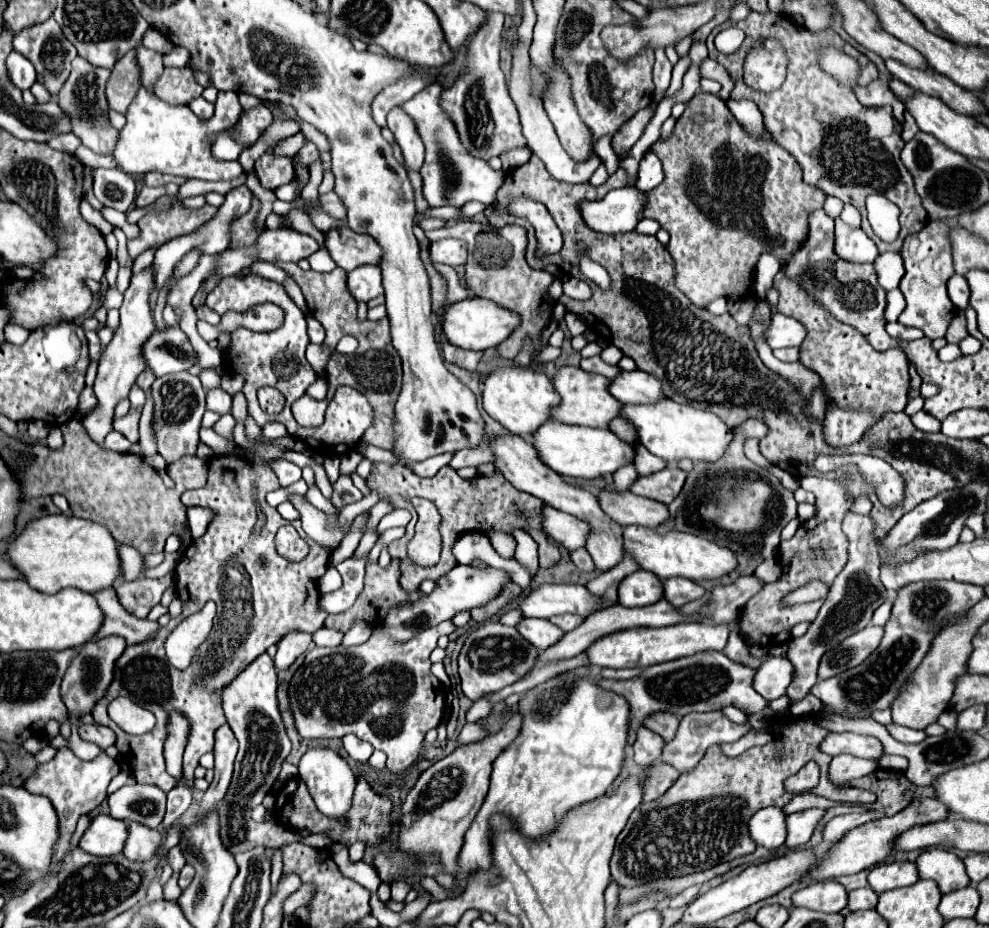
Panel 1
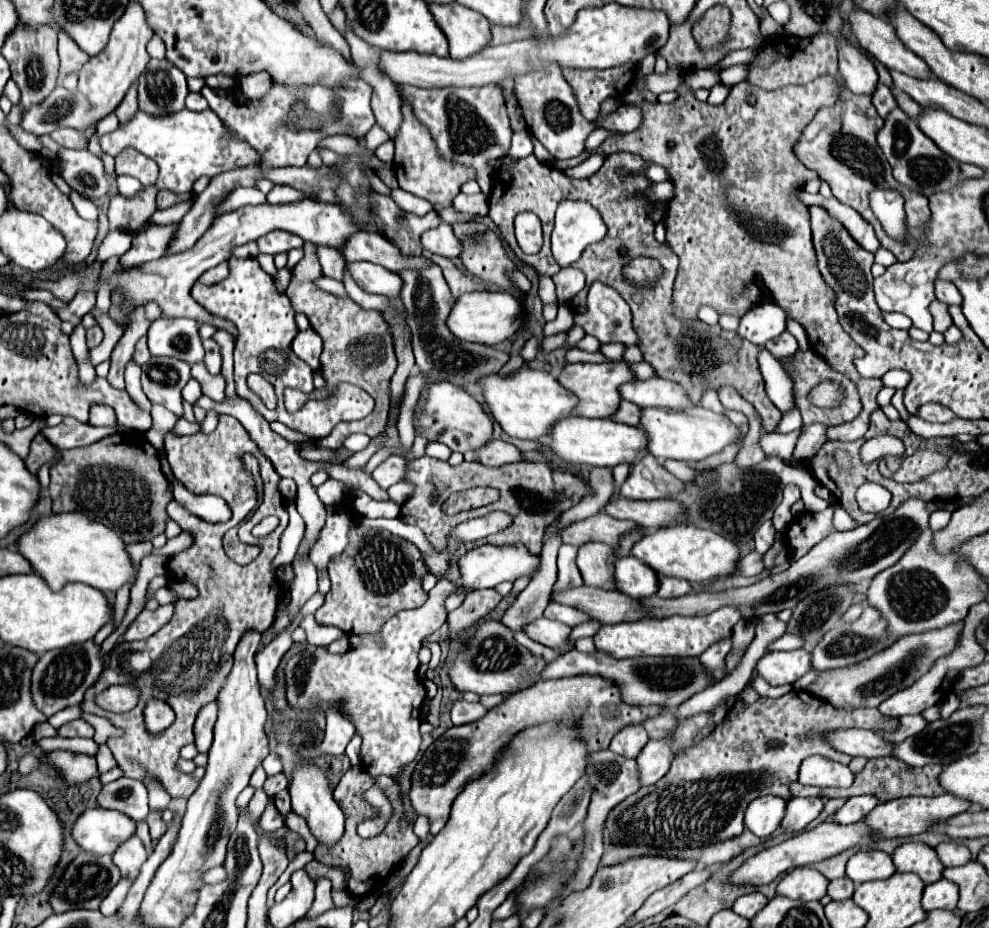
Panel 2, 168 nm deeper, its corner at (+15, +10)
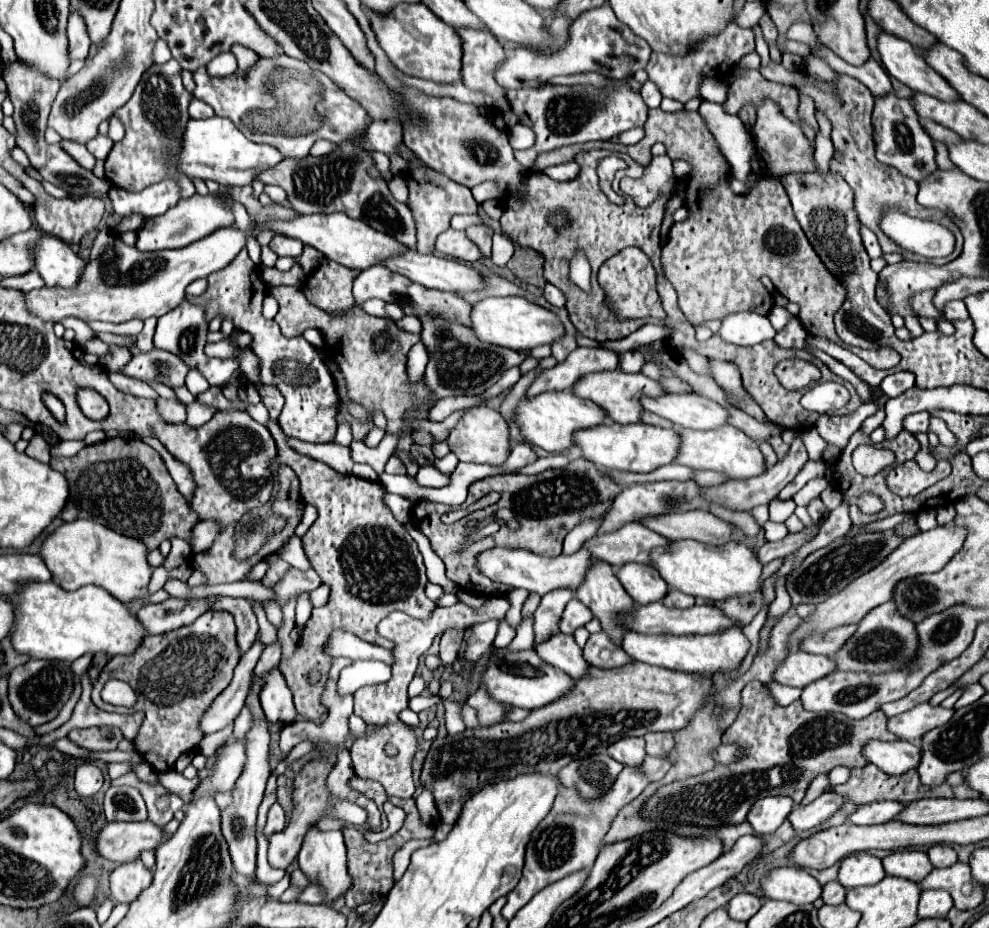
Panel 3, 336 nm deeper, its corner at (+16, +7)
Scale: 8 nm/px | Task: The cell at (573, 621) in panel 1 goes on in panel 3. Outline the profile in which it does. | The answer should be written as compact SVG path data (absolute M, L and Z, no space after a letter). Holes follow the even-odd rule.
M574 598L574 600L568 602L566 610L562 612L558 628L560 628L560 632L564 632L564 634L572 634L576 628L584 626L584 624L590 622L592 618L594 618L594 616L592 616L590 608L586 608L580 600Z

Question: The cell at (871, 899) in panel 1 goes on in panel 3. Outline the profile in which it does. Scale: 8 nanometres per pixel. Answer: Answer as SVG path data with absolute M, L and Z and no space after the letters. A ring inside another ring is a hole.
M828 882L822 888L824 904L842 904L846 900L846 888L840 882Z

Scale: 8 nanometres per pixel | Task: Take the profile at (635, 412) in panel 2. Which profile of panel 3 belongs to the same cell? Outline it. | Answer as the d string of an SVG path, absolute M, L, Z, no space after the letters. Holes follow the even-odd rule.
M642 412L642 416L640 416L640 422L644 422L644 424L650 424L650 426L662 426L662 428L674 428L674 424L672 424L672 422L664 420L664 418L660 418L658 414L652 414L652 412Z

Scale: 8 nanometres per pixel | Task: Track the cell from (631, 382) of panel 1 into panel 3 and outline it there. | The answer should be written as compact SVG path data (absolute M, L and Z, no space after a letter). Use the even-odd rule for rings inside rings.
M662 394L658 398L642 396L642 408L650 410L666 420L672 420L676 426L694 428L694 430L712 430L726 424L728 412L700 396L700 394Z

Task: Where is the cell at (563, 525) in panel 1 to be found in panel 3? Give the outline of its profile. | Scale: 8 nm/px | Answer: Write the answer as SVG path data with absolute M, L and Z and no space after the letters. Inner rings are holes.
M640 522L624 524L614 532L598 534L584 542L594 558L606 560L612 566L622 566L628 562L650 562L648 552L656 546L666 546L668 540Z

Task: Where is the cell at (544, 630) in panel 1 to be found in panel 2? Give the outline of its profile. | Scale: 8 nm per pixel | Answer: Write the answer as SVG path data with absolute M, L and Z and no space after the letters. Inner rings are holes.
M541 617L533 623L529 623L525 629L523 629L533 641L553 649L557 655L563 655L571 649L571 641L569 641L569 633L571 633L571 627L567 625L561 625L559 621L551 621L547 617Z

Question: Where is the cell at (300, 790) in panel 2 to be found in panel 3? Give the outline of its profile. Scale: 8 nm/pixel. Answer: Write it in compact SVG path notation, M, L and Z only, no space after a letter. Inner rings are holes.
M312 826L304 836L298 864L312 884L320 884L326 890L330 900L336 900L350 888L341 830L322 832Z

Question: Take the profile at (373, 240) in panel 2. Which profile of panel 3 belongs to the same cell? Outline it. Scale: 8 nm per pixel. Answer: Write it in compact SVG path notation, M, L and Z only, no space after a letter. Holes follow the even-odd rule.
M404 250L398 256L390 256L388 260L382 260L380 264L386 266L388 270L392 270L396 274L402 274L408 280L412 280L416 284L422 284L426 288L432 288L432 290L470 292L470 290L480 290L484 286L482 276L474 268L470 268L470 266L458 262L458 260L450 260L450 258L434 256L434 254L420 254L420 252L414 252L414 250Z

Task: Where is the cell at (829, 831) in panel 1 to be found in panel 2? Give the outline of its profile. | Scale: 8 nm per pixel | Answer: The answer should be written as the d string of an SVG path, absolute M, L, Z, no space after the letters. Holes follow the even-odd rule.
M871 795L851 797L851 799L847 799L847 803L831 817L831 821L837 821L837 823L841 823L841 825L863 821L863 819L867 817L867 813L873 811L877 805L879 805L879 799L877 799L877 797L871 797Z

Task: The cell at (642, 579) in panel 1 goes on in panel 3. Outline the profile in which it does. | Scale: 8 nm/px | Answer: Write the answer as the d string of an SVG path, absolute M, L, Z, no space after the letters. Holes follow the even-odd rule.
M638 562L624 564L618 568L616 578L624 586L624 590L632 596L632 600L638 604L650 604L662 600L668 592L668 586L662 580L662 576L656 572L654 566L648 564Z

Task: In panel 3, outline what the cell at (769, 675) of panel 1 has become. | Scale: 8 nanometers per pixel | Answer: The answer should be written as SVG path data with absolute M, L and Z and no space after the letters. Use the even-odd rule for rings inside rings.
M790 652L782 664L776 666L772 678L778 684L784 686L796 686L804 688L812 680L818 680L830 672L834 672L836 666L828 656L808 654L808 652Z

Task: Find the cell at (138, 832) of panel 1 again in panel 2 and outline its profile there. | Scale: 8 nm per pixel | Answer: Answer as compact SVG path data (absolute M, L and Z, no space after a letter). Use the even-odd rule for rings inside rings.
M137 835L125 841L125 845L121 845L121 849L117 849L117 853L113 855L113 863L117 865L121 877L129 881L133 881L139 875L139 869L145 863L145 859L147 859L147 851Z

